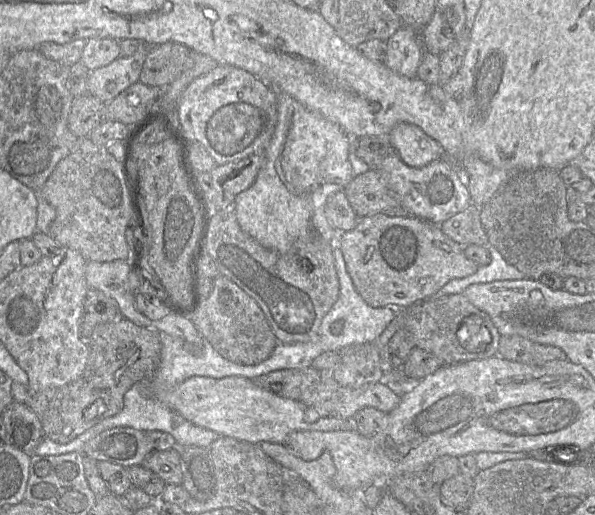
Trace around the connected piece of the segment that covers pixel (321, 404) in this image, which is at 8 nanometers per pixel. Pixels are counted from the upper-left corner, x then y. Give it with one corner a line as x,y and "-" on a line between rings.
321,371
321,373
321,382
309,393
308,398
301,399
308,408
314,410
320,417
352,419
360,410
367,407
390,413
401,402
401,395
390,389
385,382
354,389
341,386
328,371

